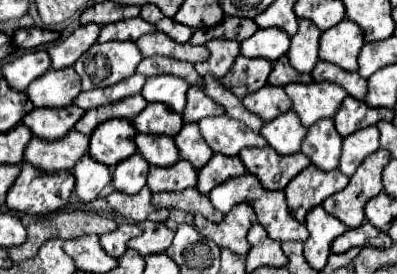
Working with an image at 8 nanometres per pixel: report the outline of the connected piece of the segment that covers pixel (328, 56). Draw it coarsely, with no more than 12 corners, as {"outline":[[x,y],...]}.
{"outline":[[345,18],[323,32],[319,58],[353,72],[363,30]]}

